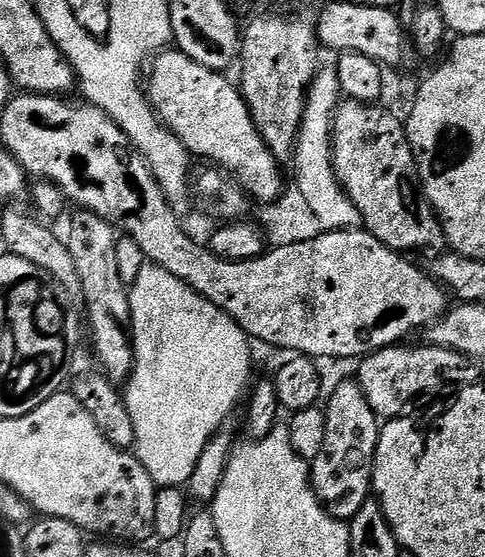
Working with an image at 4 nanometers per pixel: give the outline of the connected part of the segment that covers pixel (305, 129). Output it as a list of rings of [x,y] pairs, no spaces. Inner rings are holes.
[[[323,65],[315,73],[315,82],[307,92],[307,104],[299,126],[299,139],[295,142],[295,175],[299,178],[297,190],[309,201],[310,208],[317,215],[323,231],[354,231],[363,227],[357,205],[343,191],[335,175],[333,162],[333,116],[340,98],[339,78],[334,66]]]

